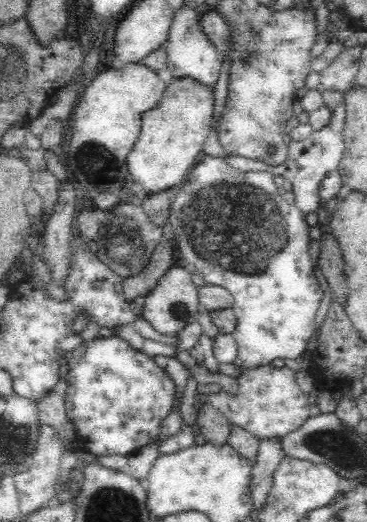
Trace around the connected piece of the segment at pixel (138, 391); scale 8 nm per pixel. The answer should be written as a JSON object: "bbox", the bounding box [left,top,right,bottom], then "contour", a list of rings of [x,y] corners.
{"bbox":[64,334,179,457],"contour":[[[102,334],[75,348],[68,366],[64,397],[66,416],[77,426],[76,434],[83,448],[95,456],[130,457],[158,437],[163,420],[171,417],[173,412],[179,415],[179,383],[169,375],[166,368],[157,366],[153,356],[133,348],[125,338]]]}

